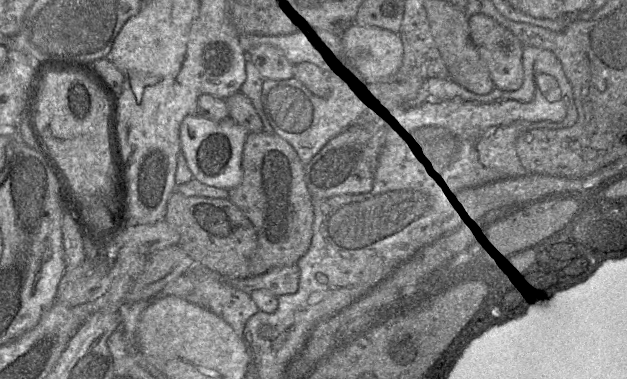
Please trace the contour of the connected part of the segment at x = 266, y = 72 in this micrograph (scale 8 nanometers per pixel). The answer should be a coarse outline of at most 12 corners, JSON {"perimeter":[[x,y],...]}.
{"perimeter":[[259,45],[247,54],[263,80],[293,77],[279,49]]}

